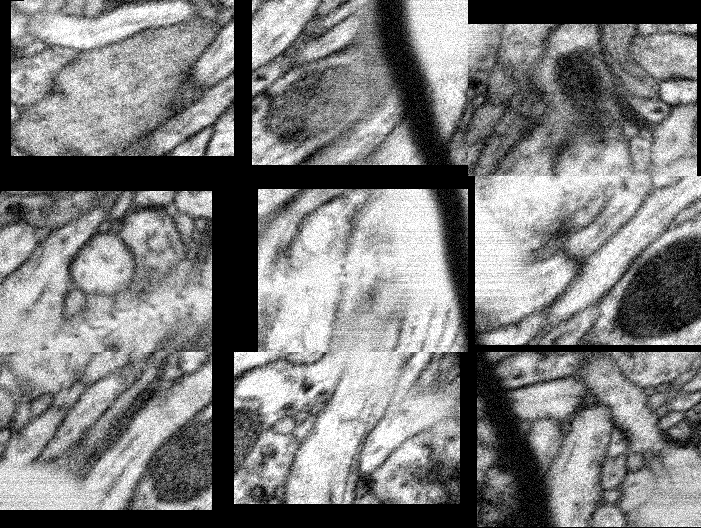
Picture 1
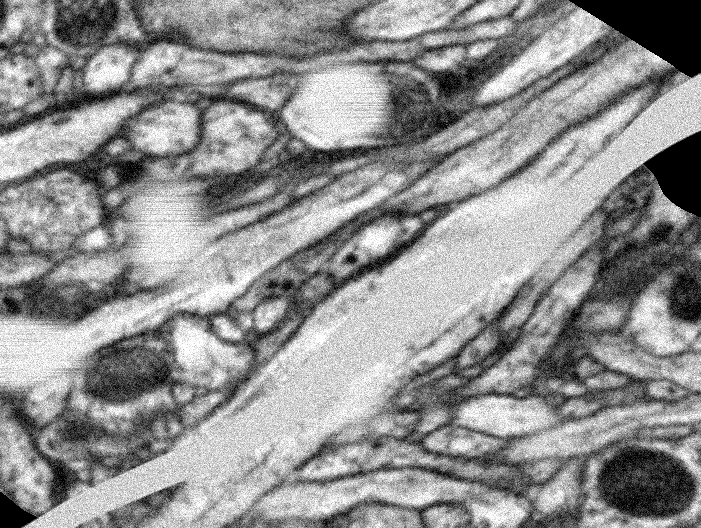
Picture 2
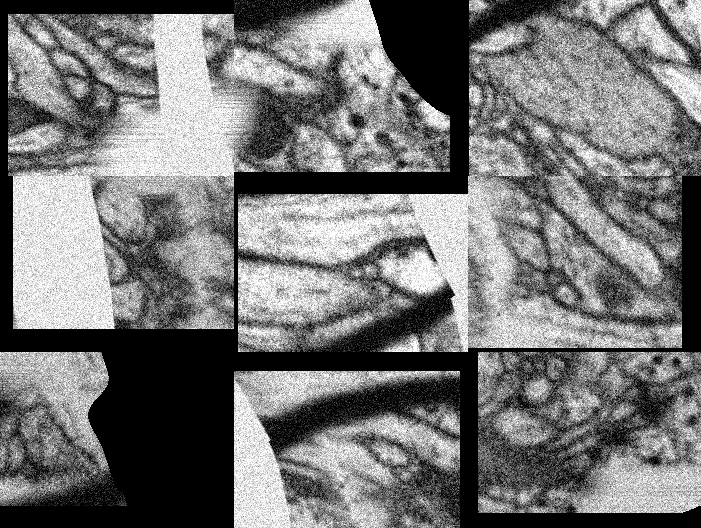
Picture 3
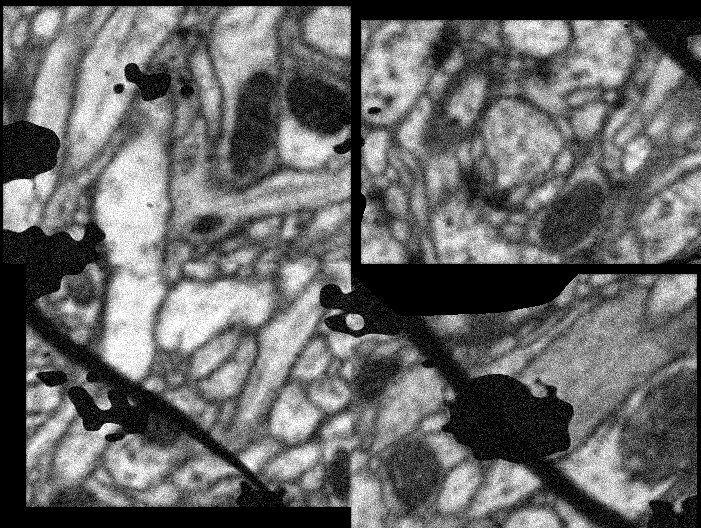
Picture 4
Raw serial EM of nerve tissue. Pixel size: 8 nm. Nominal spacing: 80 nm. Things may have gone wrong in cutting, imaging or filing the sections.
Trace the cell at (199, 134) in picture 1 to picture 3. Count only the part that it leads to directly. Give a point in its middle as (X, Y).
(643, 32)

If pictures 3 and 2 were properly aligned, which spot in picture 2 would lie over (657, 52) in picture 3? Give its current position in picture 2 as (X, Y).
(237, 77)

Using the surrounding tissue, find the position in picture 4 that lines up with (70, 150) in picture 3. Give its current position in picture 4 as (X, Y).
(193, 202)

